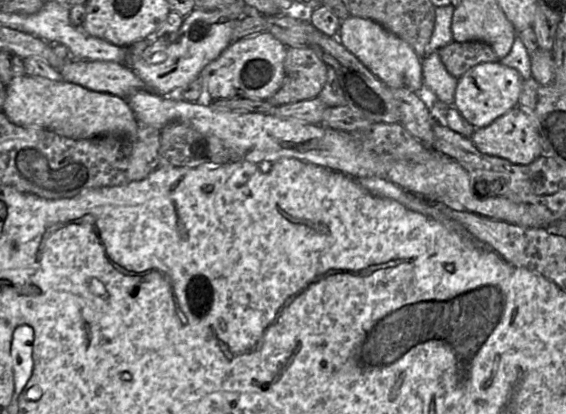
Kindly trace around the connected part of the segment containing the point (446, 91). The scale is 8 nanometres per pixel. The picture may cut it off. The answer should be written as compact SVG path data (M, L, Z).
M438 51L424 56L421 65L424 88L443 104L453 106L458 79L447 71Z

